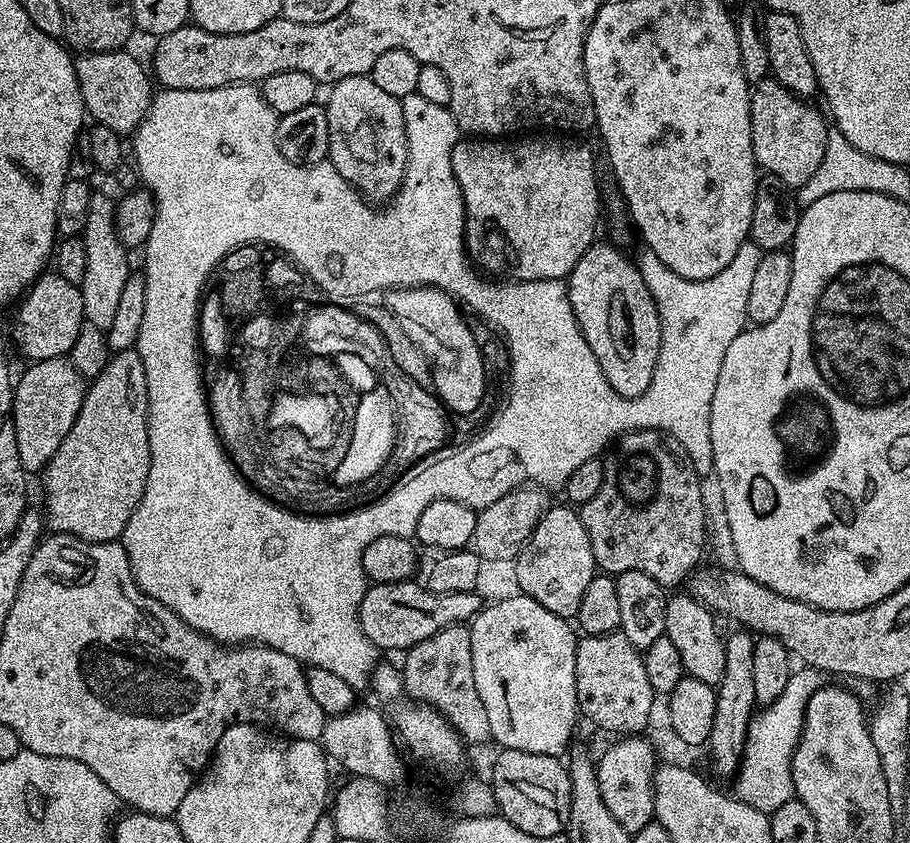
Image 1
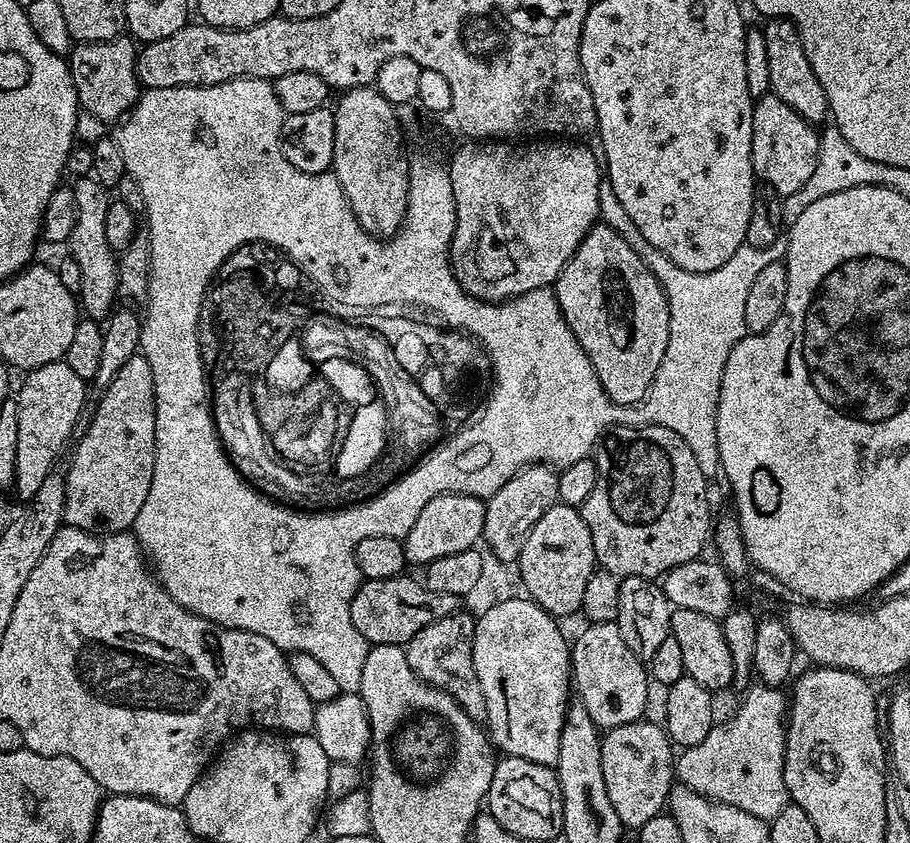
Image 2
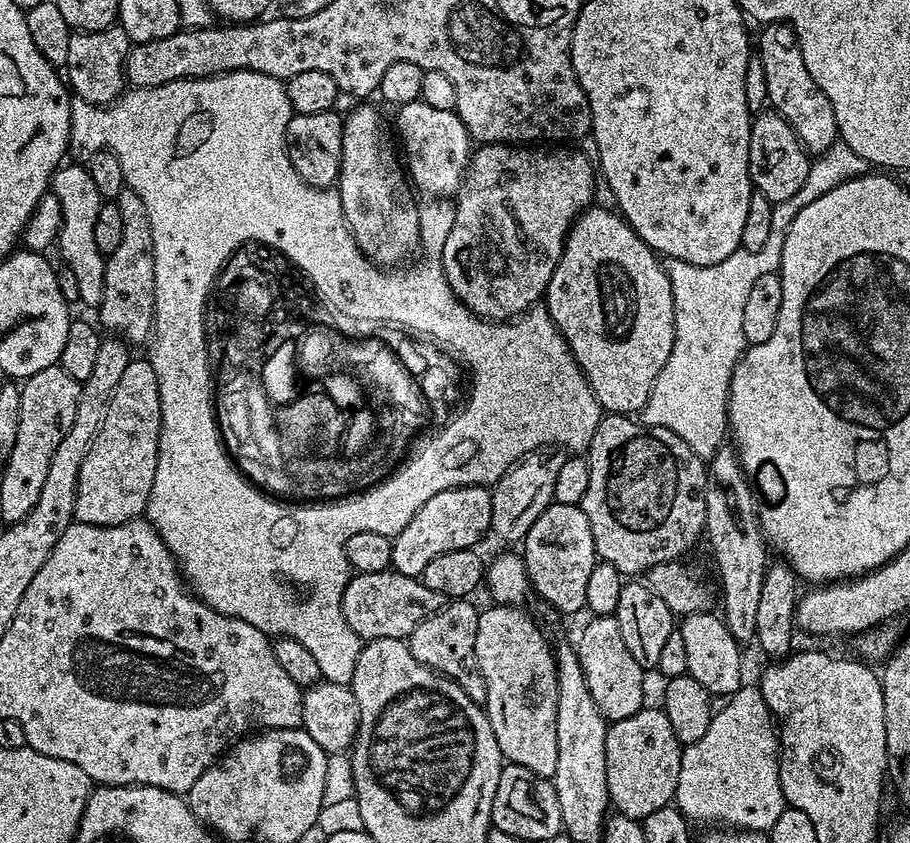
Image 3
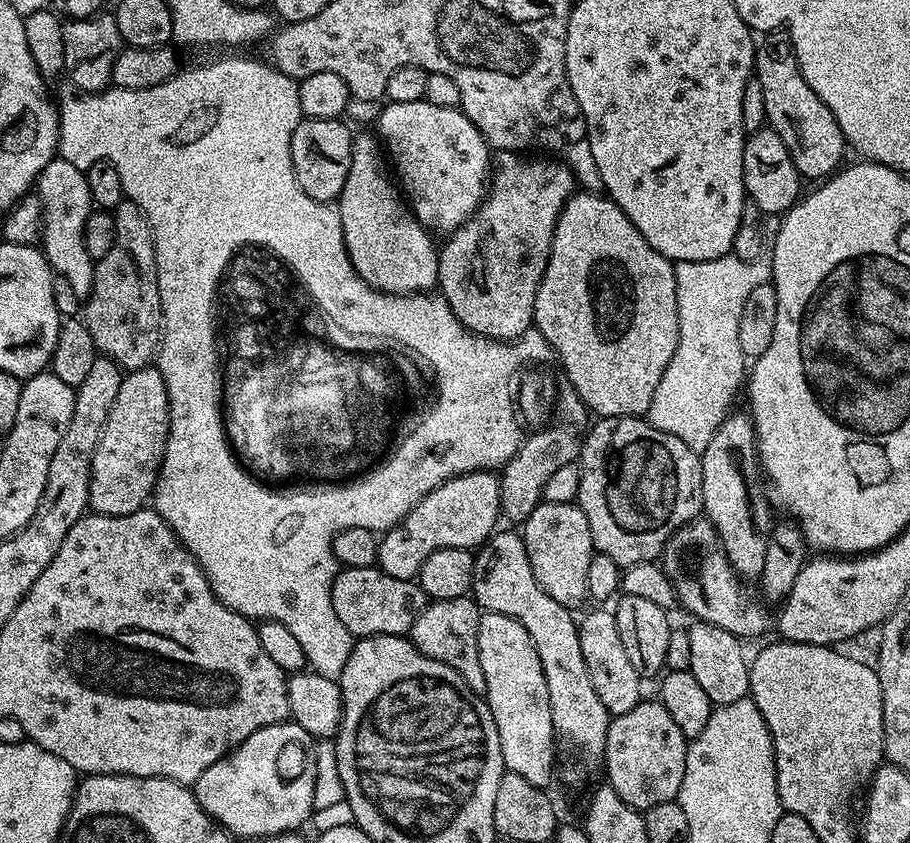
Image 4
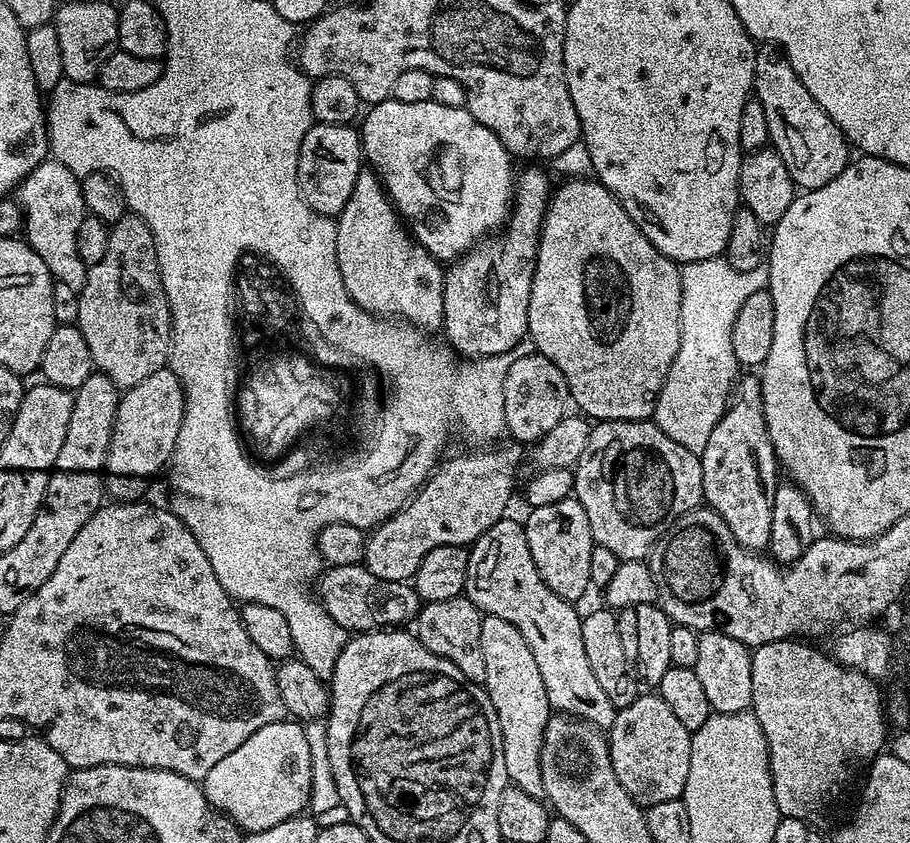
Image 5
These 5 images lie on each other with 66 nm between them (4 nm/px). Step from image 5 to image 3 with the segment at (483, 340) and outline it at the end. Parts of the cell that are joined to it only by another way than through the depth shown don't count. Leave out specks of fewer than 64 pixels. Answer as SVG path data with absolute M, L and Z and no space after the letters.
M480 144L472 153L468 169L464 172L464 181L460 183L460 191L454 200L456 213L454 226L450 226L450 234L446 238L446 246L442 246L440 265L444 271L446 282L450 282L450 290L468 307L474 315L489 322L508 322L513 318L524 315L529 308L539 305L542 297L548 291L548 283L554 274L554 266L558 266L558 258L562 258L564 243L572 222L576 220L585 208L593 203L592 191L598 184L598 176L594 171L591 159L587 160L580 152L575 152L572 146L556 146L553 152L547 152L544 146L521 146L518 144Z

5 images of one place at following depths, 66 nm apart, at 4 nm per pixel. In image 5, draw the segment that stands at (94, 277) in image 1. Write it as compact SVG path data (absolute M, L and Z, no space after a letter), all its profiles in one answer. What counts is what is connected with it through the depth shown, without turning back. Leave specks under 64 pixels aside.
M46 158L34 170L30 170L30 174L18 186L18 203L24 210L23 239L38 254L38 258L46 262L46 270L50 270L53 281L66 282L66 286L70 286L75 292L79 292L86 282L89 270L89 265L84 264L82 258L78 258L78 226L82 226L86 215L80 182L81 177L75 176L58 160Z

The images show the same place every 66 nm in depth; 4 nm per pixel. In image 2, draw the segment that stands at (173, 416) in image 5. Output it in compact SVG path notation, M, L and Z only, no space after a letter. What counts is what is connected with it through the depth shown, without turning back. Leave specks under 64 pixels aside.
M142 354L132 356L100 396L92 422L71 449L72 461L64 475L64 524L93 534L126 532L135 525L154 478L156 407L150 362Z

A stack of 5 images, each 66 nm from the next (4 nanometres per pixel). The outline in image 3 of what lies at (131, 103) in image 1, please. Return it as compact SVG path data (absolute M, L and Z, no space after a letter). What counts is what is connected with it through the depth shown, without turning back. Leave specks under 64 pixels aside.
M118 26L97 32L73 31L70 38L70 55L66 57L66 83L74 93L75 99L85 100L97 106L113 104L119 100L126 88L124 63L129 47L126 30Z

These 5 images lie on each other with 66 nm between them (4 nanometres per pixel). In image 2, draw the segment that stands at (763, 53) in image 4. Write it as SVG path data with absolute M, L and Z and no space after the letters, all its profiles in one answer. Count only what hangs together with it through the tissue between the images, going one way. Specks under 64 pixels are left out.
M772 18L763 25L766 38L766 59L770 65L770 92L778 97L790 110L794 110L809 124L820 126L829 119L826 90L822 90L822 82L818 82L818 74L814 74L814 66L806 58L806 50L800 41L800 32L791 20Z

